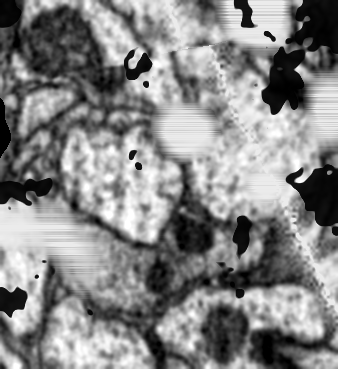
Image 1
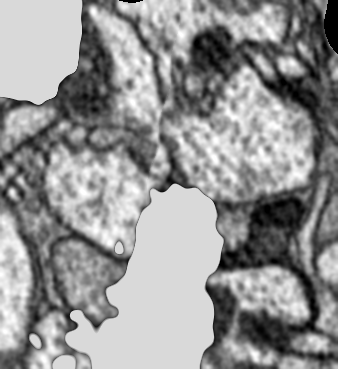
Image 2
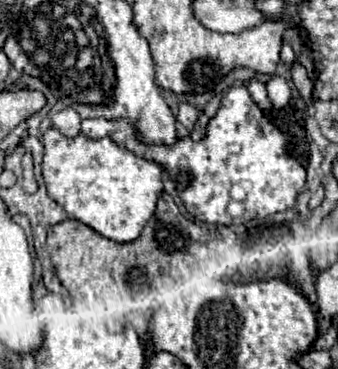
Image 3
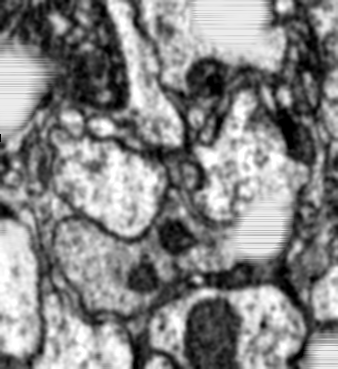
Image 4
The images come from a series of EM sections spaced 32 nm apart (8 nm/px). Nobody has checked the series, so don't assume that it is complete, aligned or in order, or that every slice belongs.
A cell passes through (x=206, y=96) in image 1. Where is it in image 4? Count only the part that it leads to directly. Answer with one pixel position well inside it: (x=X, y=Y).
(x=196, y=119)

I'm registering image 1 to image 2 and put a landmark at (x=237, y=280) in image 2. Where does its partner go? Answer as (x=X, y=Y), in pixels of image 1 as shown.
(x=250, y=300)

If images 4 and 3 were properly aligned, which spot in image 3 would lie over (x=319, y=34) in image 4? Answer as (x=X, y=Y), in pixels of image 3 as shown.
(x=312, y=36)

